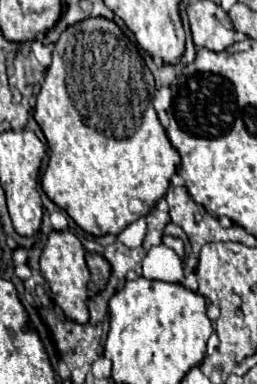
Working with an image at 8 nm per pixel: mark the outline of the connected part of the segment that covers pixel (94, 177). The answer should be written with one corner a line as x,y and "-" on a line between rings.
102,17
84,19
68,27
54,45
52,65
46,71
46,79
34,107
34,119
50,147
48,167
40,183
48,199
94,237
118,235
138,219
138,215
128,209
130,199
140,199
148,213
156,201
166,195
170,177
176,173
180,163
180,155
170,145
152,107
152,91
152,73
144,65
138,49
114,21

